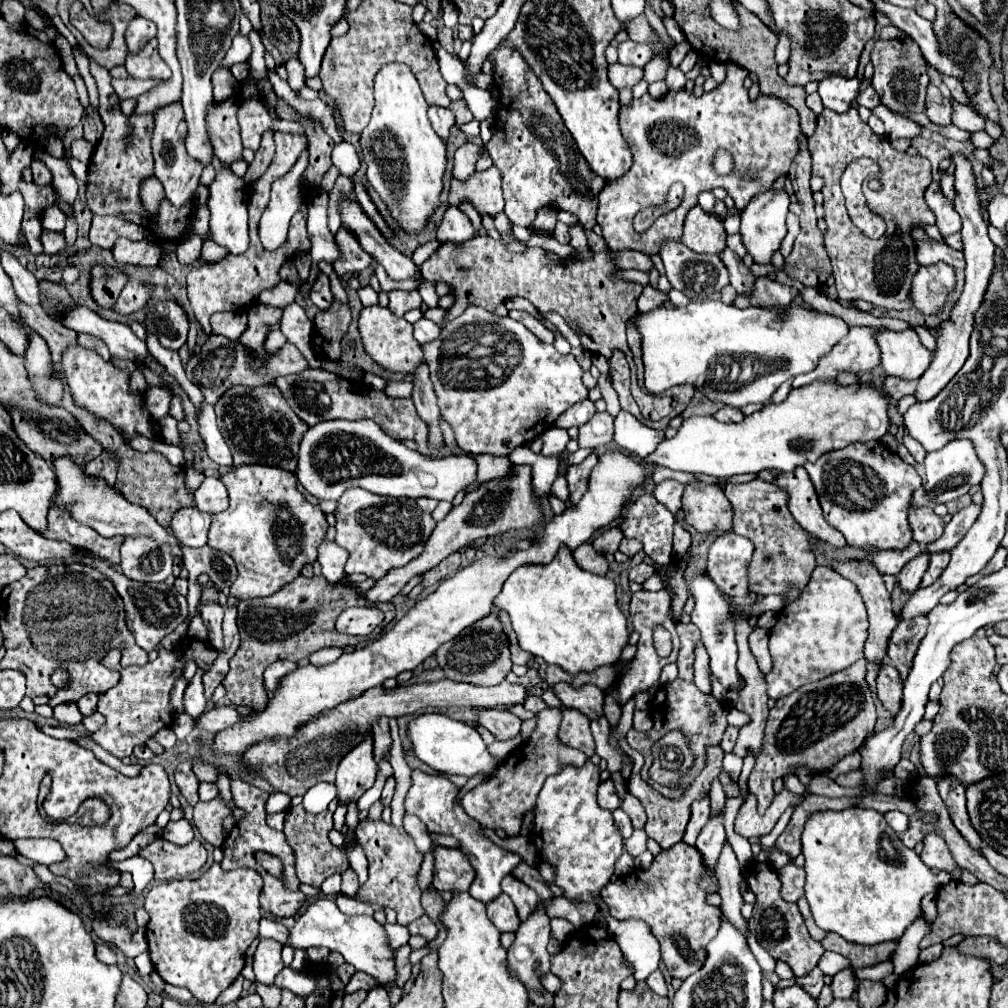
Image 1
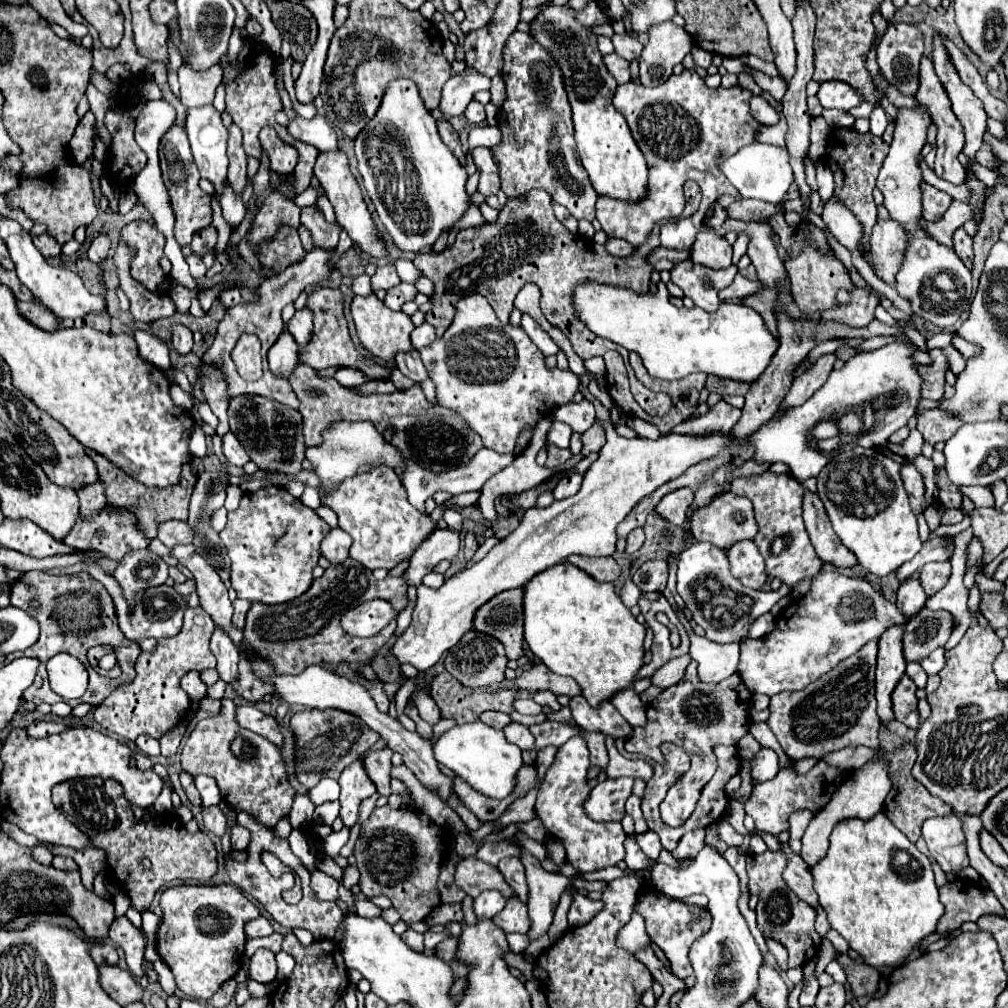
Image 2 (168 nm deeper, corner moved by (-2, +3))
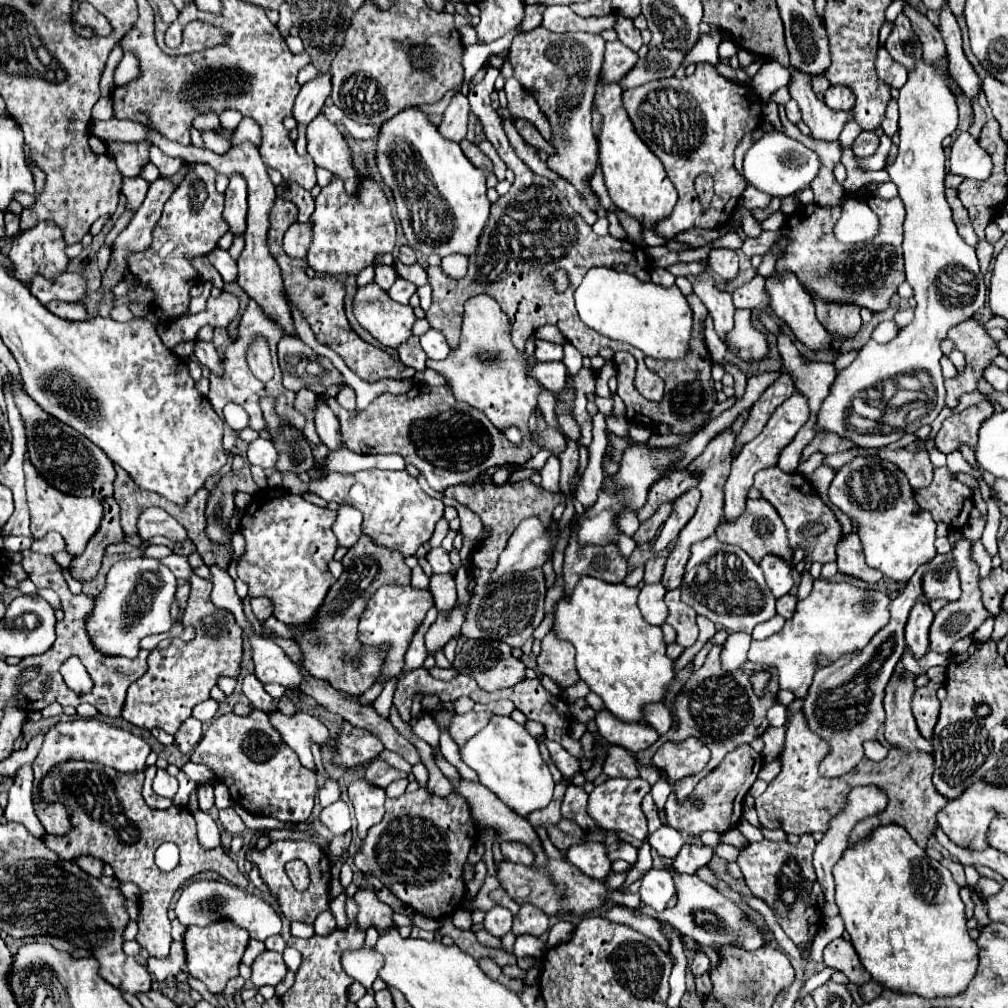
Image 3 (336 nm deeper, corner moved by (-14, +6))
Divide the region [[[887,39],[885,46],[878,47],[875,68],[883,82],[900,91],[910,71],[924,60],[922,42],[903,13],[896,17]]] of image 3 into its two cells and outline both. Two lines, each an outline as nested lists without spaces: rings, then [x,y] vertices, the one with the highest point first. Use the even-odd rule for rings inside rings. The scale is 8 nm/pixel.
[[[899,14],[895,21],[893,30],[886,40],[886,50],[891,58],[906,68],[907,72],[913,70],[919,61],[923,61],[922,42],[914,33],[912,23],[905,14]]]
[[[879,46],[877,55],[875,58],[875,68],[878,77],[886,82],[891,89],[898,89],[906,84],[908,78],[908,72],[906,68],[902,67],[902,64],[895,62],[885,46]]]

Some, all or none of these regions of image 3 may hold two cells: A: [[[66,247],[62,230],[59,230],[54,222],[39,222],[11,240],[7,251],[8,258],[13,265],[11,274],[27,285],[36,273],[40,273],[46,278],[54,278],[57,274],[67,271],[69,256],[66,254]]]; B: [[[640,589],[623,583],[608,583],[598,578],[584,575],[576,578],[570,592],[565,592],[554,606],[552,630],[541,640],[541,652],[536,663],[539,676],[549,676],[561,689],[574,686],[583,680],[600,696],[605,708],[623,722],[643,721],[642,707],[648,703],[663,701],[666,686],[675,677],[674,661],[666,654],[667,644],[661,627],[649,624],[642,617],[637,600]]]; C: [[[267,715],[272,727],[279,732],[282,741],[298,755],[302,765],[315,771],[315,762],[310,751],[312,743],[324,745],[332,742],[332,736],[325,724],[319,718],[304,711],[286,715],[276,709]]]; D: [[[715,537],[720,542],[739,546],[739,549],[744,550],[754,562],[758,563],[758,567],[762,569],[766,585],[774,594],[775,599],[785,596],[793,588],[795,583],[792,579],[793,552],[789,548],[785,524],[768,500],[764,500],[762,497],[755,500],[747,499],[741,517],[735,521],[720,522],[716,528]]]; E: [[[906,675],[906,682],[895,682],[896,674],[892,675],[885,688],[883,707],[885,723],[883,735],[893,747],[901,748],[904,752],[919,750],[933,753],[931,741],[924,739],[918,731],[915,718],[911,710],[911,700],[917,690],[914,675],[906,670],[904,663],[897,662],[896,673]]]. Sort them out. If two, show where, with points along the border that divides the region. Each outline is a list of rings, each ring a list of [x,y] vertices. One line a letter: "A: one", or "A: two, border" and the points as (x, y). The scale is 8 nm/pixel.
A: one
B: two, border (550, 631), (574, 648), (574, 666), (580, 679)
C: one
D: two, border (758, 563), (767, 553), (774, 553), (791, 564)
E: one

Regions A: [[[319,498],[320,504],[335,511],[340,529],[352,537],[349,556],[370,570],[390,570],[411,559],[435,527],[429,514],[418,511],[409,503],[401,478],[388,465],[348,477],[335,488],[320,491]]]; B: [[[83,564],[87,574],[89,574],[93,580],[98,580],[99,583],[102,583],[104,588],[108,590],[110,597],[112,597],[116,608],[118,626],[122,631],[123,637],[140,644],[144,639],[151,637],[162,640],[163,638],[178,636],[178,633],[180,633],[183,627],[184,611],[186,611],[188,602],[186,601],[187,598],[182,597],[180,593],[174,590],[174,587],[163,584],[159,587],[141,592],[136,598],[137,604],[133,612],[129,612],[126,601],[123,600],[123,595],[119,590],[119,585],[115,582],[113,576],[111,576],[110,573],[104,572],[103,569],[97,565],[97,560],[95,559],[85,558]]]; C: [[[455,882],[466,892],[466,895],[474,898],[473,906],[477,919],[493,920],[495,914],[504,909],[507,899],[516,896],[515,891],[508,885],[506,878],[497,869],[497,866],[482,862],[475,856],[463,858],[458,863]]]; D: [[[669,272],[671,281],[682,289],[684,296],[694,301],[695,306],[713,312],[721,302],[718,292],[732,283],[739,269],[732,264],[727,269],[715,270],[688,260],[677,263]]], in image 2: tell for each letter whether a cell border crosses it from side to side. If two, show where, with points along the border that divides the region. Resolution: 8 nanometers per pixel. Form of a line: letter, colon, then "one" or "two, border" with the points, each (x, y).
A: one
B: one
C: two, border (474, 898), (480, 892), (490, 889), (497, 890), (506, 899)
D: one

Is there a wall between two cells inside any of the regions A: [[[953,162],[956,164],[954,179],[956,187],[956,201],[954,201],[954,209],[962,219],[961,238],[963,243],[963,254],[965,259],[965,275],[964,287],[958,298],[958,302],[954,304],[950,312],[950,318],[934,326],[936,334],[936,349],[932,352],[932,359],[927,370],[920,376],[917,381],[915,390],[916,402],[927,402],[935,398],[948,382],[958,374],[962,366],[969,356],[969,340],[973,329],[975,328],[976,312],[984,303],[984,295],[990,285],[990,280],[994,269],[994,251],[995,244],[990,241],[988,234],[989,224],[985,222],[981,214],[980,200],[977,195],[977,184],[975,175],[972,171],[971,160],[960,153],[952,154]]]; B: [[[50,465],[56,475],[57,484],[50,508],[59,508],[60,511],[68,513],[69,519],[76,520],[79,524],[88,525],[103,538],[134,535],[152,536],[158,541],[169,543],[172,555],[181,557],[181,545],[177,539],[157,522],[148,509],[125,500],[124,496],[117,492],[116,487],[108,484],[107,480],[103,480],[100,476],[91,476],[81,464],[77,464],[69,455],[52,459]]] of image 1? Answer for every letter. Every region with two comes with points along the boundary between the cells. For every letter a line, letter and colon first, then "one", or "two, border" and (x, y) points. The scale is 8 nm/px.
A: one
B: one

